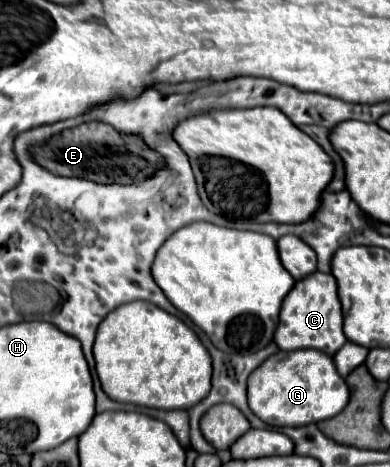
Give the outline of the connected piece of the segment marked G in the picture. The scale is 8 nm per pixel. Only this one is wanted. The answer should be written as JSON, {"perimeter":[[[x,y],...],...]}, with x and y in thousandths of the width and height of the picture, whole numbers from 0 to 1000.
{"perimeter":[[[754,749],[754,754],[708,754],[682,767],[656,797],[636,809],[636,865],[646,882],[692,912],[779,912],[821,899],[841,899],[882,878],[892,865],[892,827],[882,809],[862,797],[862,784],[846,762],[821,749]]]}

